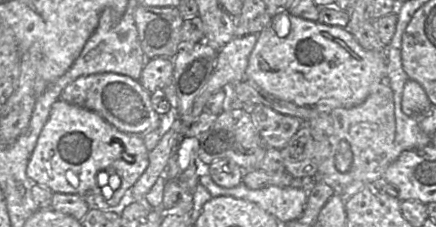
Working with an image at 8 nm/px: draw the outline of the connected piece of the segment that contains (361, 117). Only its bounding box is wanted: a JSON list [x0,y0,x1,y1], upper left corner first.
[303,76,395,200]

